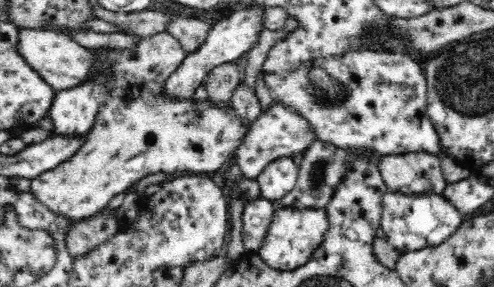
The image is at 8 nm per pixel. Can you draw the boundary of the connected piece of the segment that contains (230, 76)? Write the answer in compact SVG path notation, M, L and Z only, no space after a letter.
M230 62L218 65L208 73L204 85L213 103L231 103L233 89L243 80L242 68L241 62Z

